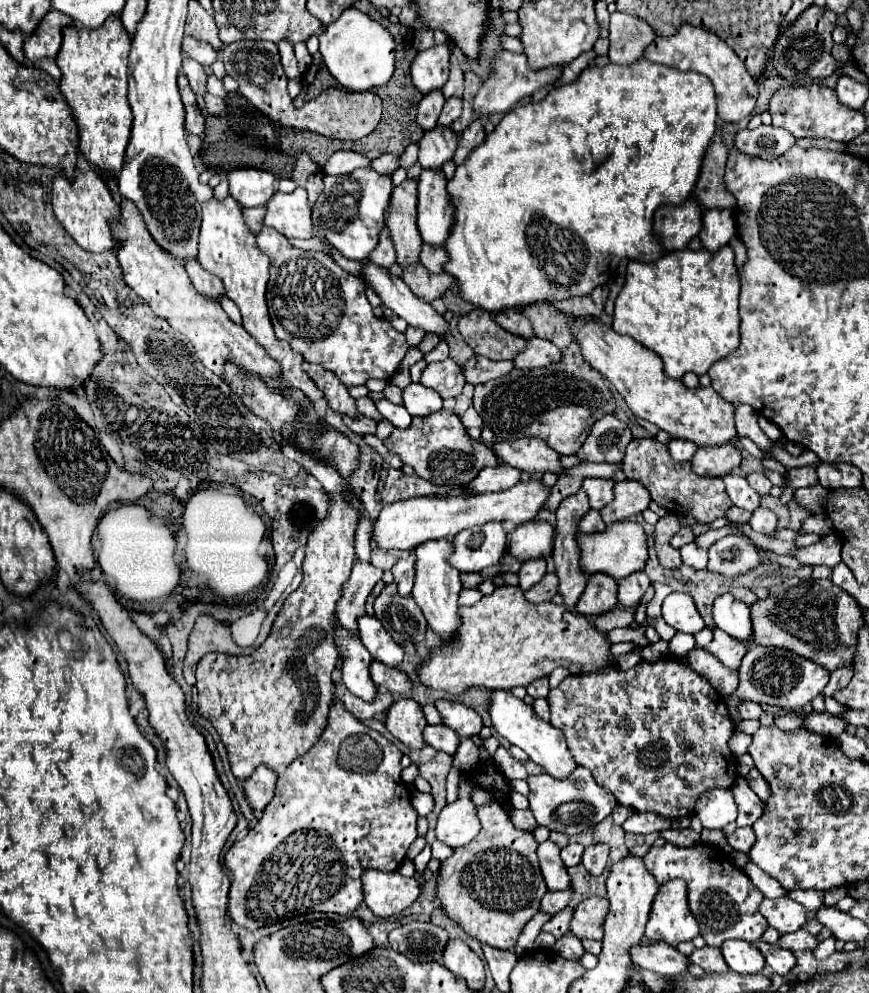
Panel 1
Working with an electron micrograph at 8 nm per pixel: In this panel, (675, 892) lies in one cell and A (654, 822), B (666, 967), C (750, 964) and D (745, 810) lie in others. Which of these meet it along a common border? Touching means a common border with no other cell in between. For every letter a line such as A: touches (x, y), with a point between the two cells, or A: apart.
A: apart
B: touches (662, 942)
C: apart
D: apart

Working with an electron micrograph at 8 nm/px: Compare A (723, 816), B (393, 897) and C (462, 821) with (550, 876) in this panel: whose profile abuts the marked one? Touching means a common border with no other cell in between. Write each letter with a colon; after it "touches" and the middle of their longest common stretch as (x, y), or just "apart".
A: apart
B: apart
C: apart

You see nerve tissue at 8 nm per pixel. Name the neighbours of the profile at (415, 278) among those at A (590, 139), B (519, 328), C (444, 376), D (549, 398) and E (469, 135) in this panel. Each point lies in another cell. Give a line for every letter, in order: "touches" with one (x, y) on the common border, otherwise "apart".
A: touches (452, 276)
B: apart
C: apart
D: apart
E: apart

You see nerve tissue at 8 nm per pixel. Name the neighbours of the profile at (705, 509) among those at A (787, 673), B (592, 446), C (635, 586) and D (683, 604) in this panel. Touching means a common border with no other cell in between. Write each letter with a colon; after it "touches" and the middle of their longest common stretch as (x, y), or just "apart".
A: apart
B: touches (626, 449)
C: apart
D: apart

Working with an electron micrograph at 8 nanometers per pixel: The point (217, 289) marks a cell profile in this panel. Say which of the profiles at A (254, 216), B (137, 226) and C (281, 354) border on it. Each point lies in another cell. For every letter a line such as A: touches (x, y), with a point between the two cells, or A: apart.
A: apart
B: touches (193, 286)
C: touches (212, 274)

